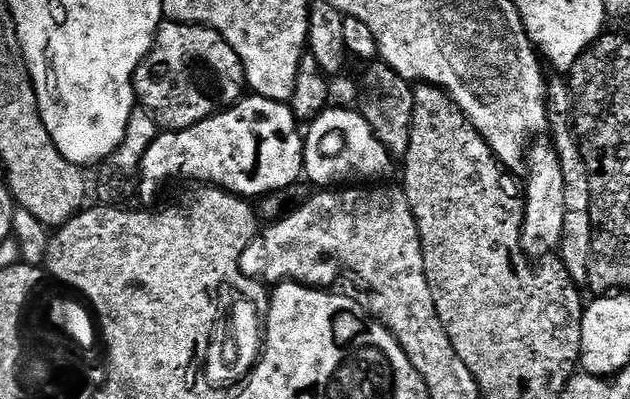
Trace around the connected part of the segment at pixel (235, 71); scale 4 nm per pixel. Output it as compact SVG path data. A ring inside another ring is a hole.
M165 21L160 27L156 43L137 70L134 78L141 105L158 117L165 131L188 129L200 121L208 120L221 108L232 107L245 95L247 76L240 56L219 32L199 24L180 24Z

